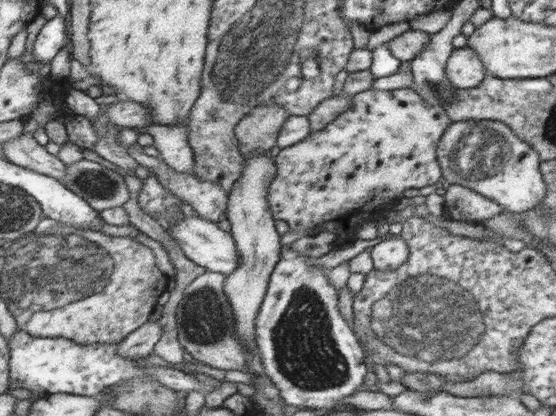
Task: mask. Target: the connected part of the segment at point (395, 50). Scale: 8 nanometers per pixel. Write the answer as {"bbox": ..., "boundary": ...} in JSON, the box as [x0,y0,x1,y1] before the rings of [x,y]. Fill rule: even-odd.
{"bbox":[384,30,430,62],"boundary":[[[410,30],[398,34],[384,33],[386,49],[392,57],[402,61],[410,62],[428,43],[430,34],[419,30]]]}

